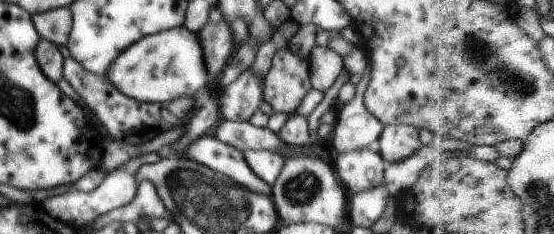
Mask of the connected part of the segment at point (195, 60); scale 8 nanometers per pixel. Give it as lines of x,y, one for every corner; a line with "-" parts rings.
186,29
161,31
136,41
112,61
105,75
126,97
139,102
169,102
194,95
207,85
208,73
198,39

